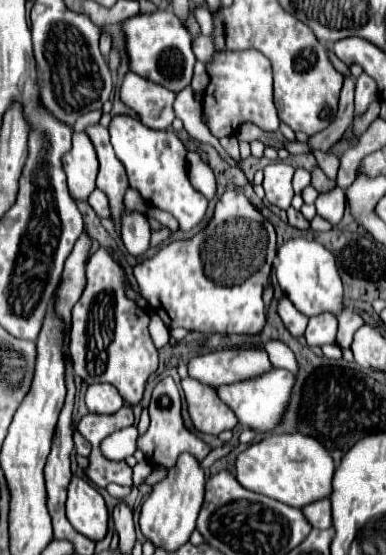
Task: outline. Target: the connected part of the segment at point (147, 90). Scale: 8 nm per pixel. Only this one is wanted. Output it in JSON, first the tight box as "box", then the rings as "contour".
{"box":[120,73,176,130],"contour":[[[128,73],[122,81],[122,89],[120,89],[120,99],[130,107],[134,109],[138,115],[140,115],[140,121],[148,127],[156,130],[168,129],[175,119],[175,113],[173,110],[174,99],[176,94],[162,85],[156,85],[154,81],[148,81],[146,77],[140,77],[136,73]]]}

